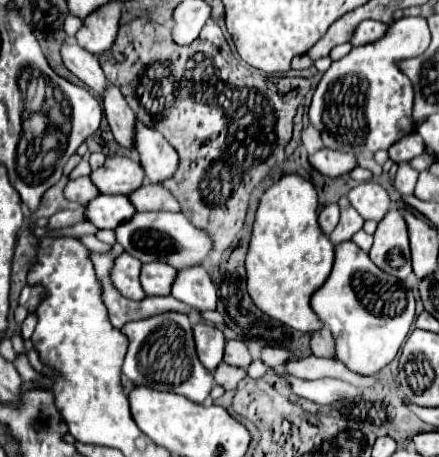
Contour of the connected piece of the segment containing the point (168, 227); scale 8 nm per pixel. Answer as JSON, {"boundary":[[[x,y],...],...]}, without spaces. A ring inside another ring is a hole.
{"boundary":[[[135,213],[129,221],[115,229],[115,239],[129,255],[139,259],[141,263],[163,261],[173,265],[175,269],[185,269],[187,265],[201,263],[201,259],[207,257],[213,247],[207,233],[193,229],[183,213]]]}

